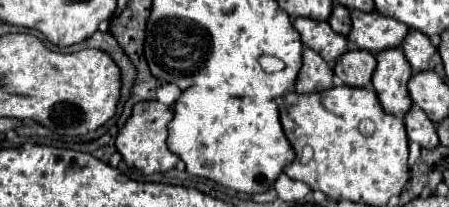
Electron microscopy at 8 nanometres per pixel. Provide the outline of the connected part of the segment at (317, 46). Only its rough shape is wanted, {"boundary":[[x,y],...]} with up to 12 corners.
{"boundary":[[293,19],[301,43],[333,65],[347,39],[327,21]]}

